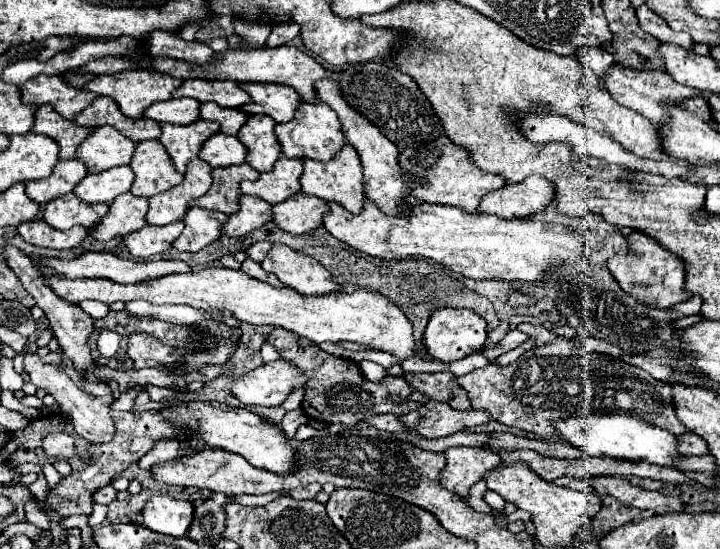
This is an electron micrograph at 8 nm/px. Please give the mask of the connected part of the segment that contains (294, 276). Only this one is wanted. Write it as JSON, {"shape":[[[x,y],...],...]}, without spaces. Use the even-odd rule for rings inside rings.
{"shape":[[[273,244],[261,266],[267,272],[273,272],[285,286],[305,296],[341,292],[339,282],[329,274],[329,270],[321,262],[311,256],[299,254],[283,244]]]}

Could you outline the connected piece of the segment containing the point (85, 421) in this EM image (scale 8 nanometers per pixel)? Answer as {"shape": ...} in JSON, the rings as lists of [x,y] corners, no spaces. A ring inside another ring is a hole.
{"shape":[[[25,354],[25,372],[29,374],[31,382],[33,382],[37,388],[45,390],[47,394],[51,394],[51,396],[55,398],[55,402],[57,402],[59,408],[61,408],[61,414],[73,422],[73,428],[75,428],[75,432],[77,432],[81,438],[85,438],[85,440],[91,442],[91,444],[105,444],[105,442],[109,442],[109,440],[115,436],[113,418],[111,418],[111,414],[109,414],[109,404],[113,402],[113,396],[97,398],[97,396],[91,396],[91,394],[83,392],[83,390],[71,380],[69,374],[65,374],[61,368],[43,364],[37,354]]]}

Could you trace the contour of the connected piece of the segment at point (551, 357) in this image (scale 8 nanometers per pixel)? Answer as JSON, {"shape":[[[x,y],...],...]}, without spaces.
{"shape":[[[551,342],[549,346],[527,350],[507,366],[487,364],[455,380],[469,394],[469,402],[475,410],[487,408],[493,420],[533,432],[545,440],[561,440],[555,422],[577,416],[577,410],[579,414],[635,416],[677,436],[689,432],[675,414],[673,386],[655,380],[645,370],[637,370],[623,360],[573,350],[573,346],[565,346],[565,342]]]}

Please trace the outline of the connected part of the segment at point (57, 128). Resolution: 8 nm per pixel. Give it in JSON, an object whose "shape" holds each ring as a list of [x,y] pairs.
{"shape":[[[43,104],[37,108],[35,112],[35,126],[33,132],[37,134],[45,134],[51,136],[57,144],[59,144],[59,158],[61,160],[71,160],[77,154],[79,144],[93,132],[91,128],[79,126],[73,120],[65,120],[61,118],[61,114],[49,106]]]}

